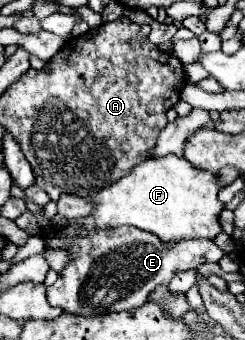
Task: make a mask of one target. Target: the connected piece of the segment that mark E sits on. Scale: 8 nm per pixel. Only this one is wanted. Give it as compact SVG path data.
M86 224L90 234L78 236L76 230L68 230L68 250L72 252L72 262L60 272L56 284L46 288L46 296L50 306L60 306L68 314L112 314L122 310L132 310L142 306L148 300L148 294L160 286L168 284L174 274L196 270L202 262L218 262L224 252L212 242L204 238L182 240L172 244L170 248L150 232L138 228L106 228L98 230L92 224Z

